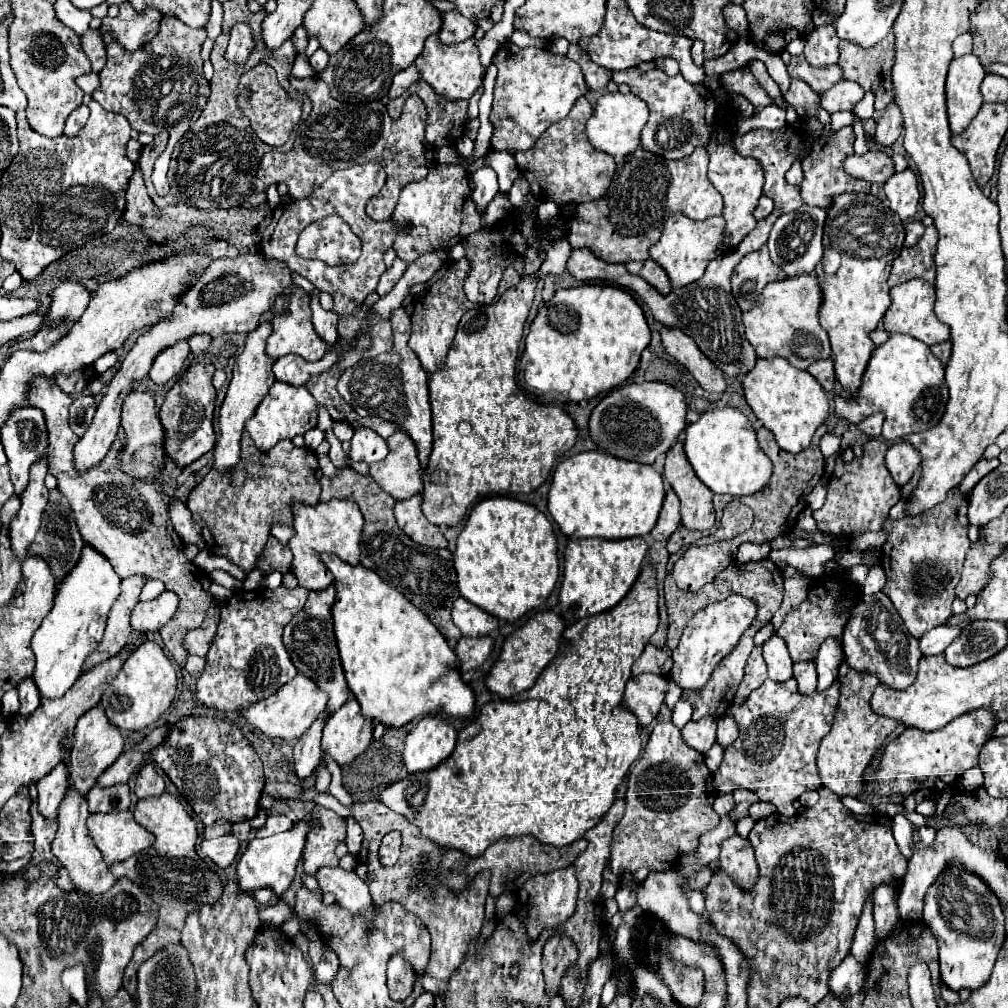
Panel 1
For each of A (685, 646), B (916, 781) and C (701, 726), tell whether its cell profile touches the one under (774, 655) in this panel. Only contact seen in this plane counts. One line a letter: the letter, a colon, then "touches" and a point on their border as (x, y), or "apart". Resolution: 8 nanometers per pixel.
A: apart
B: apart
C: apart

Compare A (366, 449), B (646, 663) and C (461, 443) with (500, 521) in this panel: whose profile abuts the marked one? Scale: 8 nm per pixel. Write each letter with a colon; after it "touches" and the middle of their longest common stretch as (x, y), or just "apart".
A: apart
B: apart
C: touches (485, 498)

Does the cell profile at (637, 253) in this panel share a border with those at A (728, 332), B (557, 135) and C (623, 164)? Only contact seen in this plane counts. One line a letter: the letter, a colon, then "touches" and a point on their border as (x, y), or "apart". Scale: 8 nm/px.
A: touches (598, 256)
B: touches (591, 200)
C: touches (617, 230)

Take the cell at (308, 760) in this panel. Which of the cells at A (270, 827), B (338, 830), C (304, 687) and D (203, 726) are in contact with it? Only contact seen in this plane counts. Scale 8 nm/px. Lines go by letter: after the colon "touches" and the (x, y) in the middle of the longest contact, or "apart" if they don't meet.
A: apart
B: apart
C: touches (311, 724)
D: apart

